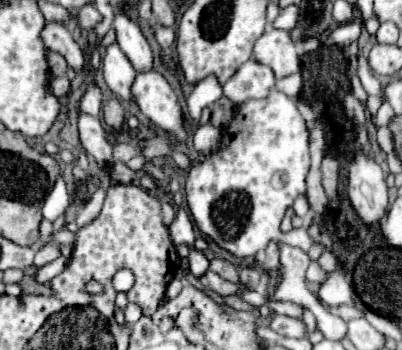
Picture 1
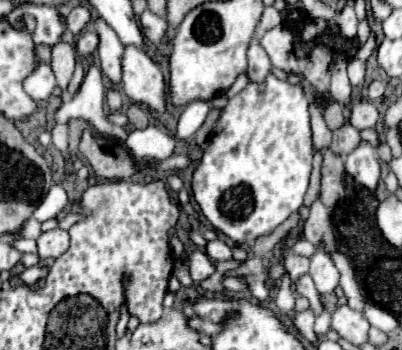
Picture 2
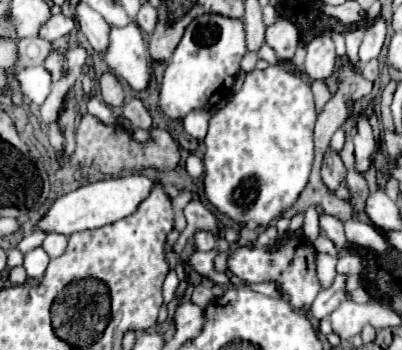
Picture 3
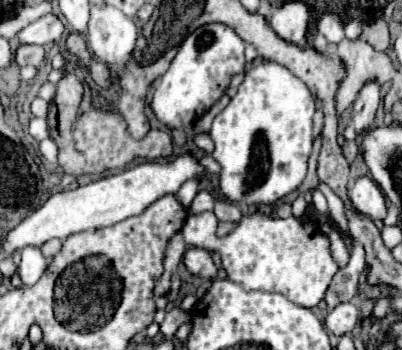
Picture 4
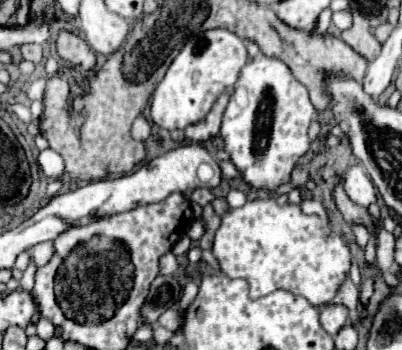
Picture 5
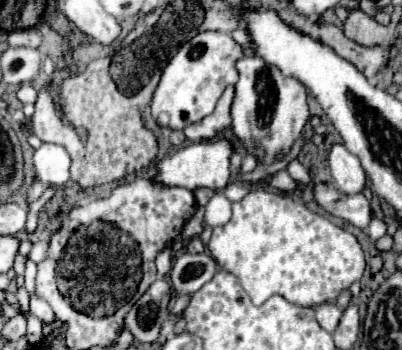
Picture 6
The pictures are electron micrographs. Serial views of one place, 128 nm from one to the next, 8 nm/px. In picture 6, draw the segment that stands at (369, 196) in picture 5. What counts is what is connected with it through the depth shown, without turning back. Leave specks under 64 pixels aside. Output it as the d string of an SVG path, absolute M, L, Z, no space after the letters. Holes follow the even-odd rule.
M334 144L328 156L328 166L336 188L344 194L358 194L364 190L366 174L360 166L360 160L346 150L344 144Z

